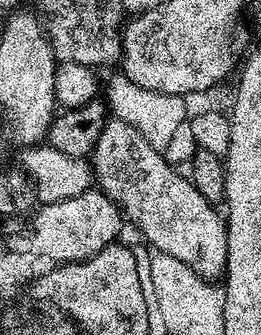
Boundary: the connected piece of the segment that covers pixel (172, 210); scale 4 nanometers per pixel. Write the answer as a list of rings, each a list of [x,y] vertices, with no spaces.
[[[112,118],[102,130],[92,151],[90,163],[94,184],[104,195],[108,196],[126,217],[127,223],[137,224],[140,232],[153,245],[157,252],[165,252],[178,262],[186,262],[196,273],[209,282],[216,282],[225,275],[228,258],[228,229],[223,215],[216,213],[217,209],[191,182],[187,175],[175,172],[168,165],[167,155],[163,151],[150,146],[149,142],[134,128],[124,121]]]

